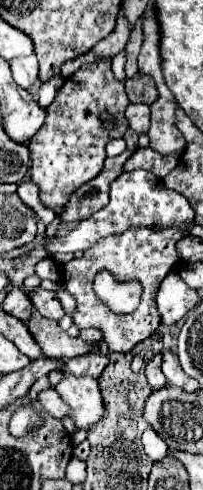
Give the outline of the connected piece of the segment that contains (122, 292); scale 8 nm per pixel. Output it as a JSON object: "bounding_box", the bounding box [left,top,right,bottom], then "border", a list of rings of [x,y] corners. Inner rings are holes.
{"bounding_box":[94,272,142,314],"border":[[[100,272],[96,276],[94,290],[100,294],[100,300],[104,300],[104,304],[120,314],[132,312],[140,304],[142,294],[142,288],[140,284],[136,284],[136,280],[120,284],[114,280],[114,276],[110,276],[110,272]]]}

